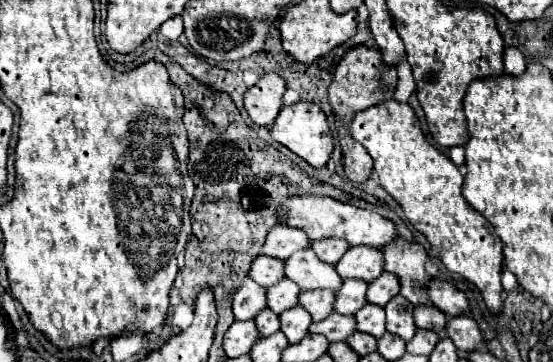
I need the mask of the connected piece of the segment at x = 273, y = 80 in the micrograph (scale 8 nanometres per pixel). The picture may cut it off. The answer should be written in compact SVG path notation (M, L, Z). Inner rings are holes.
M276 73L262 75L258 83L244 93L244 107L250 119L256 125L264 125L270 129L272 123L276 121L276 115L282 109L284 93L286 93L286 81L280 75Z

